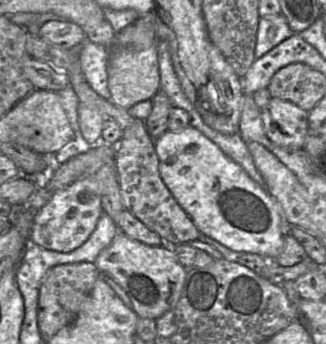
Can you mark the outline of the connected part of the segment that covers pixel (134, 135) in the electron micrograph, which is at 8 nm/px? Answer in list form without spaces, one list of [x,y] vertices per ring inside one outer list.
[[[135,119],[133,124],[123,131],[123,136],[117,144],[116,170],[124,209],[131,212],[151,231],[156,232],[163,242],[175,246],[198,239],[199,230],[160,177],[154,140],[147,132],[145,120]]]

